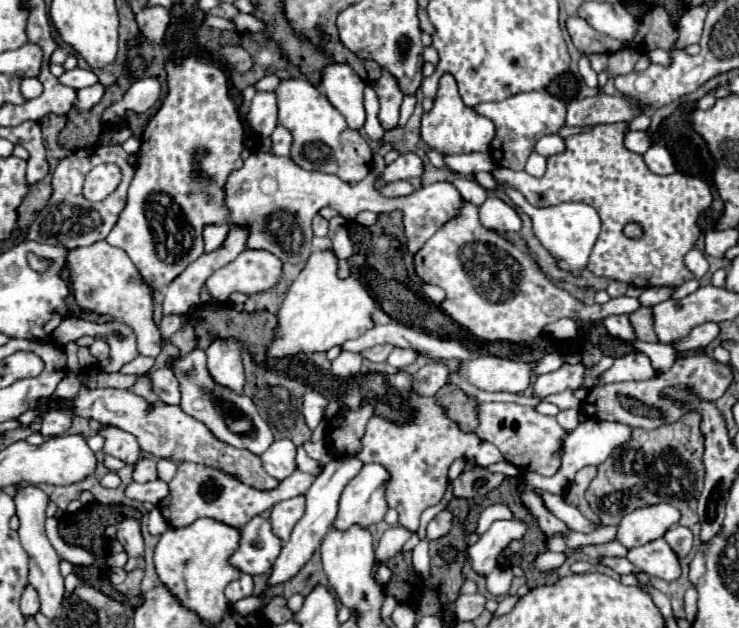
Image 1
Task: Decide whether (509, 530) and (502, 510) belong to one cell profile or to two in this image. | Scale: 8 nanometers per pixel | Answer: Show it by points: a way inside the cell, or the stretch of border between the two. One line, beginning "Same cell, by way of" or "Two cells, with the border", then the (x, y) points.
Two cells, with the border (480, 537), (484, 535), (484, 533), (486, 533), (486, 531), (488, 531), (488, 529), (496, 521), (510, 520), (511, 518), (513, 518)

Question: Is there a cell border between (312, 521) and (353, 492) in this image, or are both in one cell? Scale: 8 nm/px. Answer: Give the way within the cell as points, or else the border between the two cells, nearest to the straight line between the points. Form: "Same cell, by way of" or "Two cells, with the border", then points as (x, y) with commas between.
Two cells, with the border (331, 528), (338, 512), (342, 491), (348, 484), (348, 481), (360, 472), (363, 464)

